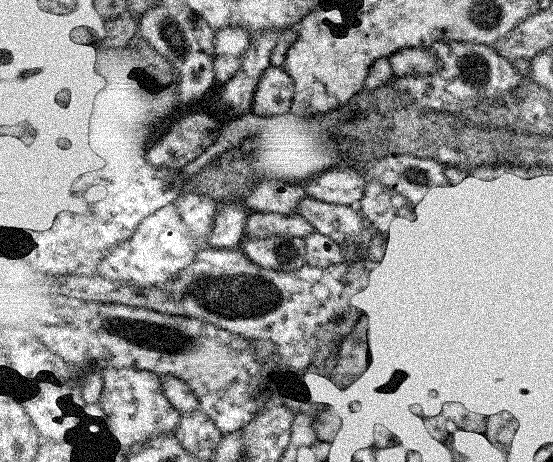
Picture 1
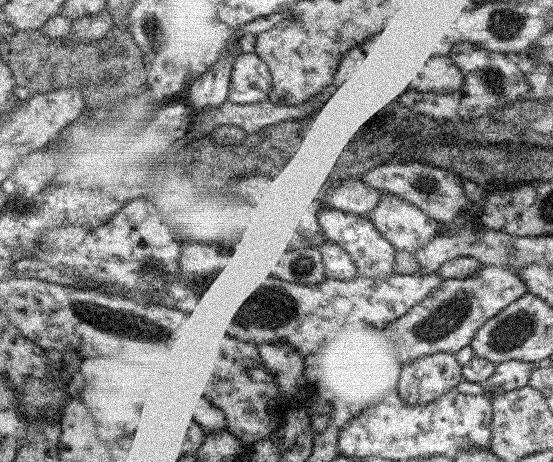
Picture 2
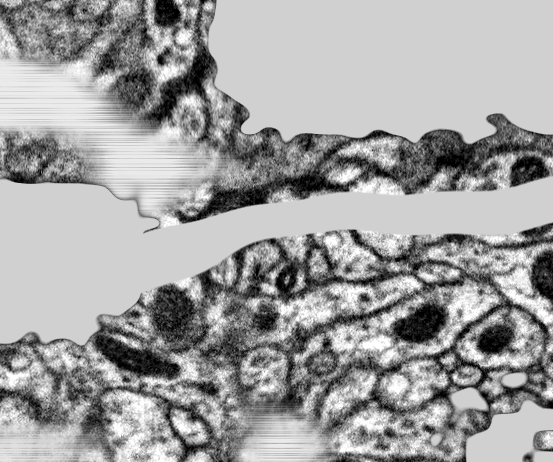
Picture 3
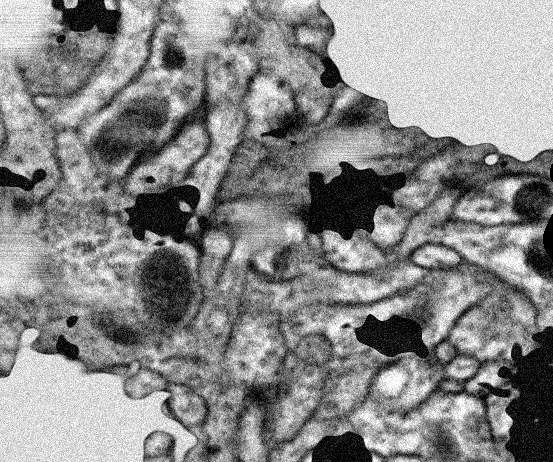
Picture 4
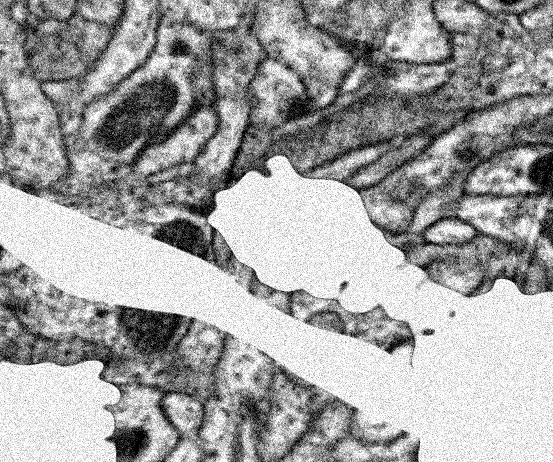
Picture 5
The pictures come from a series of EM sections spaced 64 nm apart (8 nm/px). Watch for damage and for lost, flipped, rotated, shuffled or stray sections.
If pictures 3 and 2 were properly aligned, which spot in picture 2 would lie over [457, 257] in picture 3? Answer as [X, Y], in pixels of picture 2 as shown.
[476, 251]

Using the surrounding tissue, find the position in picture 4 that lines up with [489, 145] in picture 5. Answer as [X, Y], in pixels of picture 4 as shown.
[474, 174]

